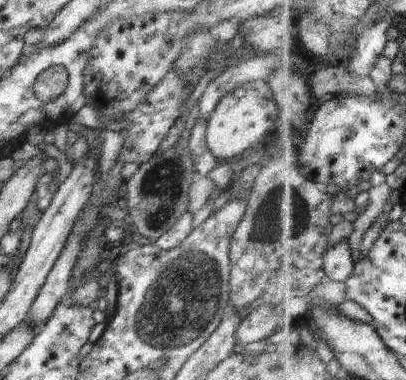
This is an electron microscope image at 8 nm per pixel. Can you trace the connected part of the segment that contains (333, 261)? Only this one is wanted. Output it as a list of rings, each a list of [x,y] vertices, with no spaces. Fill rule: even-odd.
[[[349,241],[332,246],[325,255],[324,268],[328,279],[347,283],[356,270],[355,258]]]

